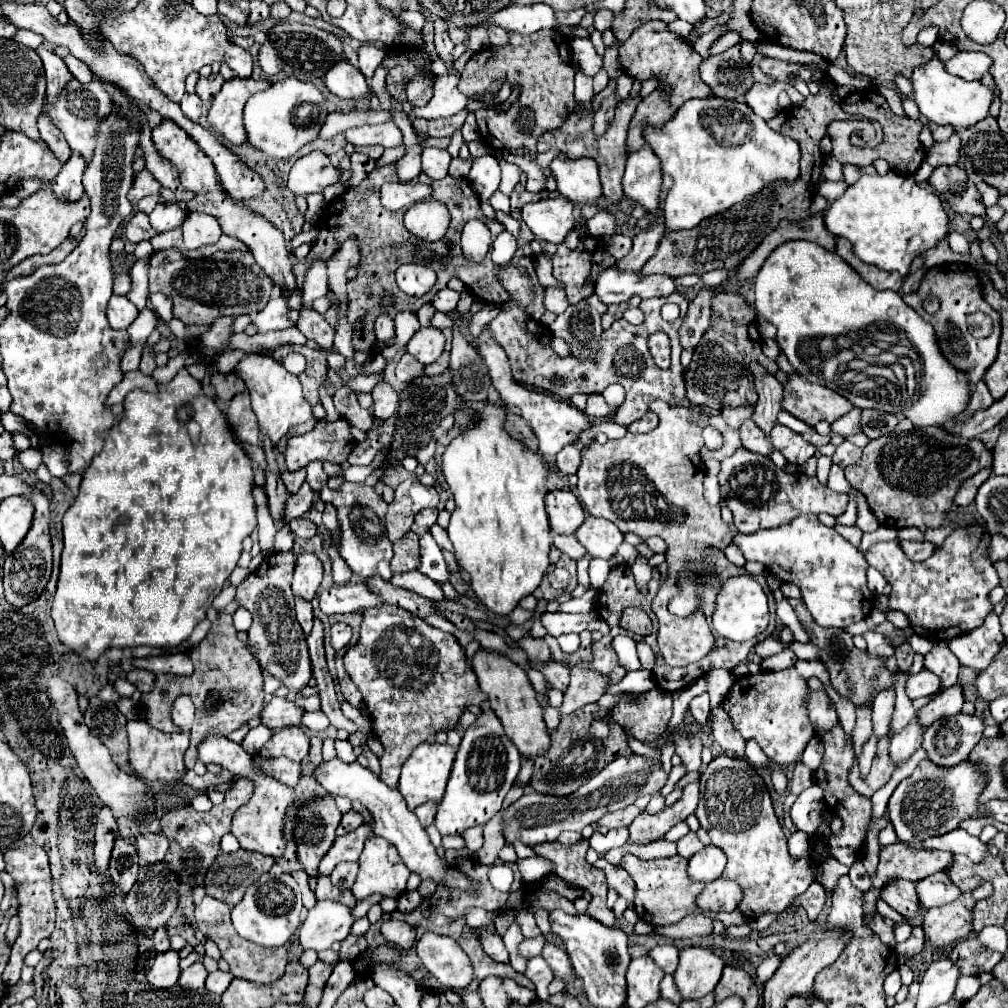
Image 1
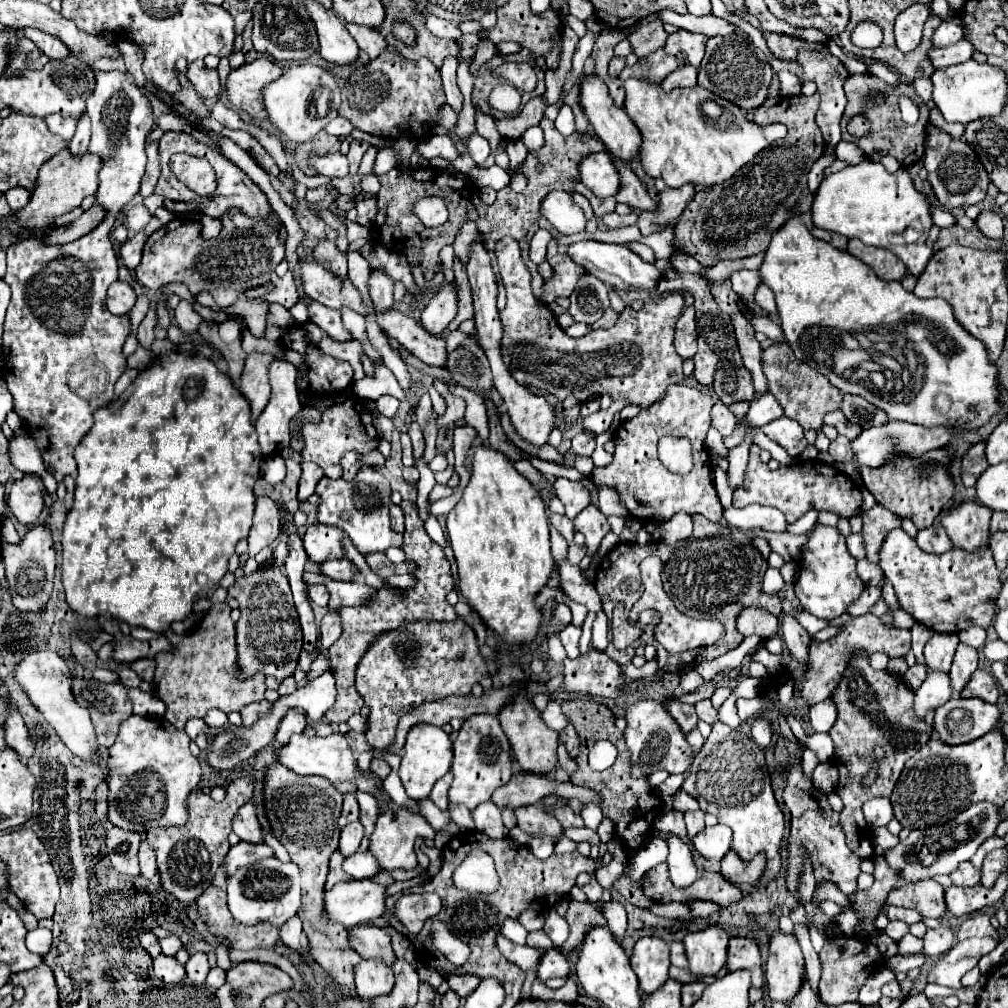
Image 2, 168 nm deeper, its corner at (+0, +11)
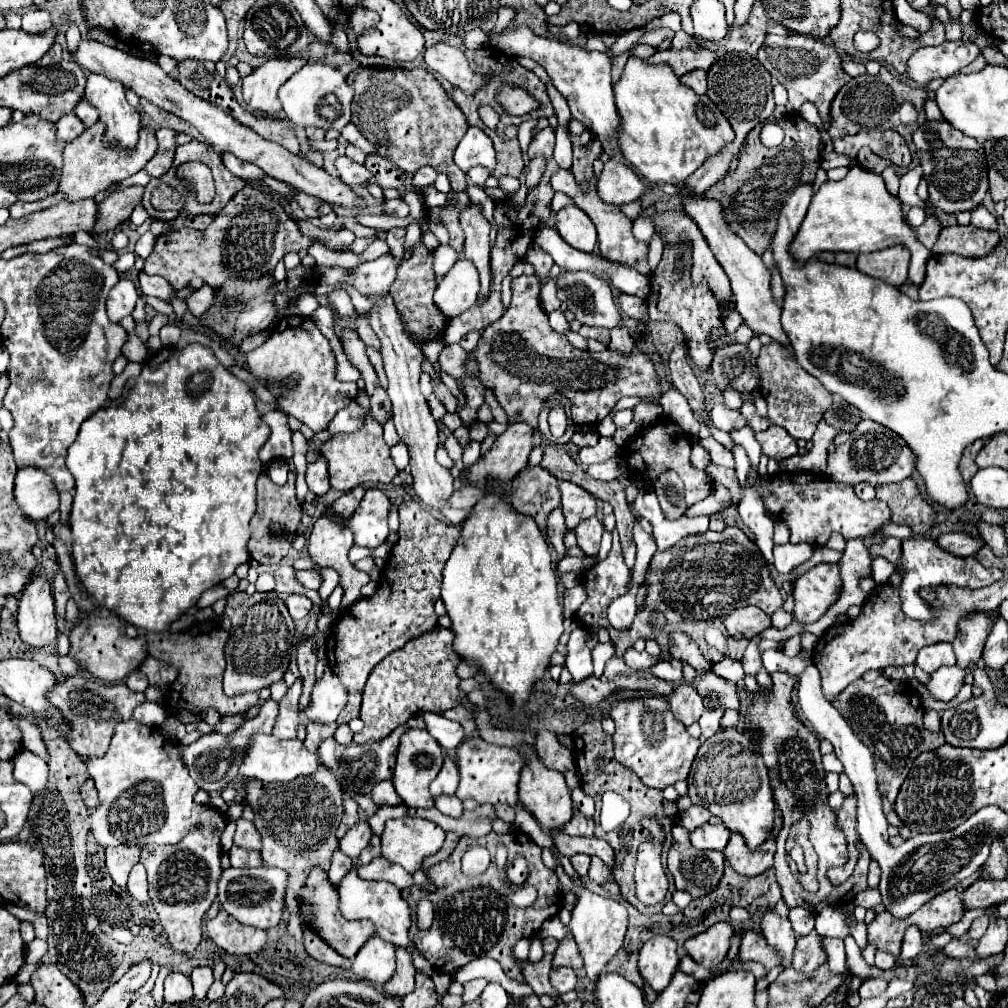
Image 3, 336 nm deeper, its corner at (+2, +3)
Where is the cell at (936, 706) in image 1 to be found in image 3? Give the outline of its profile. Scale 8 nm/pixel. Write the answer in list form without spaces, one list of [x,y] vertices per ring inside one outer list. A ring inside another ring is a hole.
[[[976,613],[976,617],[966,617],[964,621],[960,621],[958,637],[952,643],[956,665],[960,665],[960,669],[968,669],[968,665],[980,659],[990,629],[992,623],[988,621],[988,613]]]

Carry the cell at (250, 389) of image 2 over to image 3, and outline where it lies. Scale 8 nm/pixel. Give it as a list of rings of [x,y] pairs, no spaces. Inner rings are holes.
[[[310,317],[280,319],[274,331],[270,333],[268,341],[262,347],[246,353],[246,365],[248,371],[264,383],[284,383],[284,379],[292,379],[292,375],[298,375],[296,387],[284,387],[282,395],[276,399],[276,405],[278,411],[296,417],[298,421],[306,423],[312,431],[326,429],[334,413],[352,403],[358,391],[356,383],[344,383],[336,379],[336,357],[330,349],[328,339],[318,331]]]

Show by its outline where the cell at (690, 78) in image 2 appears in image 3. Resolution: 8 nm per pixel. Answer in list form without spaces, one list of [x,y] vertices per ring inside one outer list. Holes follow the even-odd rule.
[[[696,69],[692,73],[686,73],[680,77],[682,85],[688,85],[696,95],[704,95],[706,93],[706,71]]]

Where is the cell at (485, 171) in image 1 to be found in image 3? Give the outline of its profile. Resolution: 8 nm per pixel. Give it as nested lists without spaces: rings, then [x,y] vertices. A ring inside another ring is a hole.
[[[470,127],[456,147],[454,163],[462,171],[468,171],[470,167],[476,167],[476,165],[482,165],[482,167],[488,167],[490,171],[494,171],[496,153],[494,153],[490,137],[482,129]]]

